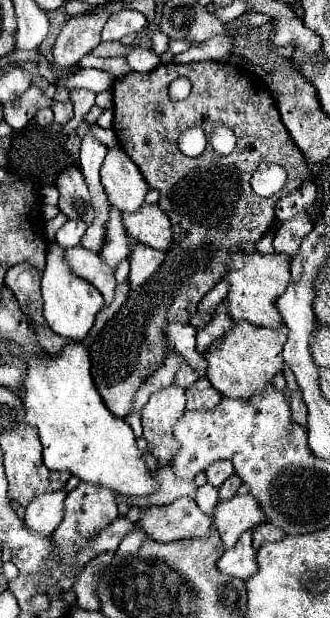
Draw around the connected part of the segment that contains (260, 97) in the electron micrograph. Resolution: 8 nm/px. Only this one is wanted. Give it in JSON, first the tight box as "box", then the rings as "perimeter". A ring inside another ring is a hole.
{"box":[90,62,310,418],"perimeter":[[[168,62],[156,66],[152,72],[146,74],[130,72],[122,78],[116,78],[112,84],[112,94],[116,138],[126,154],[140,166],[140,172],[144,174],[150,188],[156,188],[160,192],[158,206],[168,214],[174,232],[172,246],[166,252],[166,260],[160,270],[142,288],[130,292],[128,300],[102,328],[96,342],[90,346],[94,384],[104,398],[108,410],[118,418],[124,418],[132,410],[132,398],[136,390],[146,382],[150,374],[154,374],[164,364],[166,352],[172,348],[172,344],[166,340],[164,326],[174,320],[188,324],[188,314],[196,310],[204,294],[214,288],[214,284],[220,282],[220,278],[226,274],[226,258],[234,252],[256,250],[256,242],[276,220],[274,206],[278,202],[278,196],[286,196],[292,190],[300,188],[304,180],[310,178],[310,168],[292,138],[288,136],[288,130],[278,116],[268,86],[262,82],[262,78],[258,78],[244,66],[232,62]],[[180,74],[186,74],[190,78],[192,92],[186,100],[174,102],[168,96],[168,84]],[[192,126],[202,126],[207,137],[206,150],[196,158],[188,158],[178,150],[180,134]],[[262,162],[280,164],[288,172],[286,188],[272,198],[260,198],[250,188],[250,178]]]}

